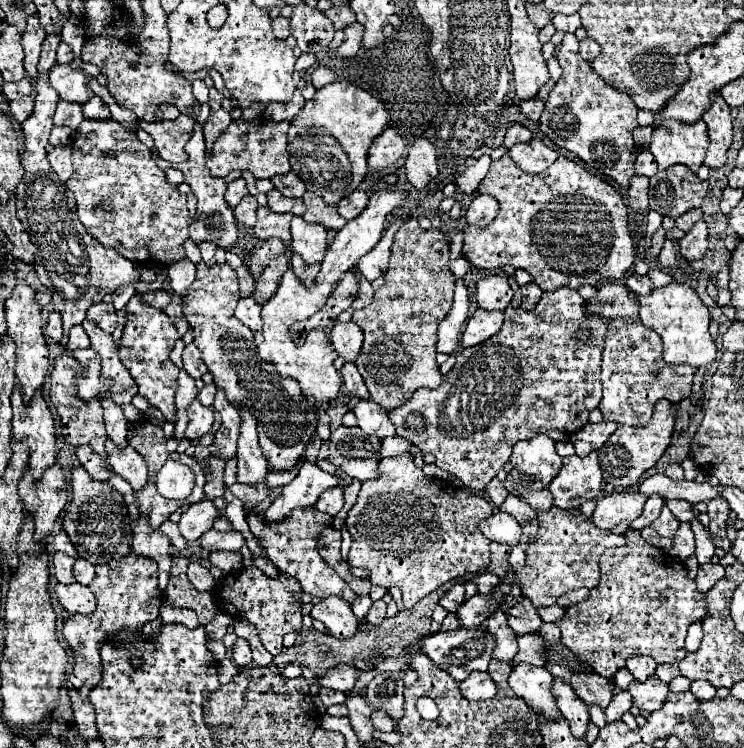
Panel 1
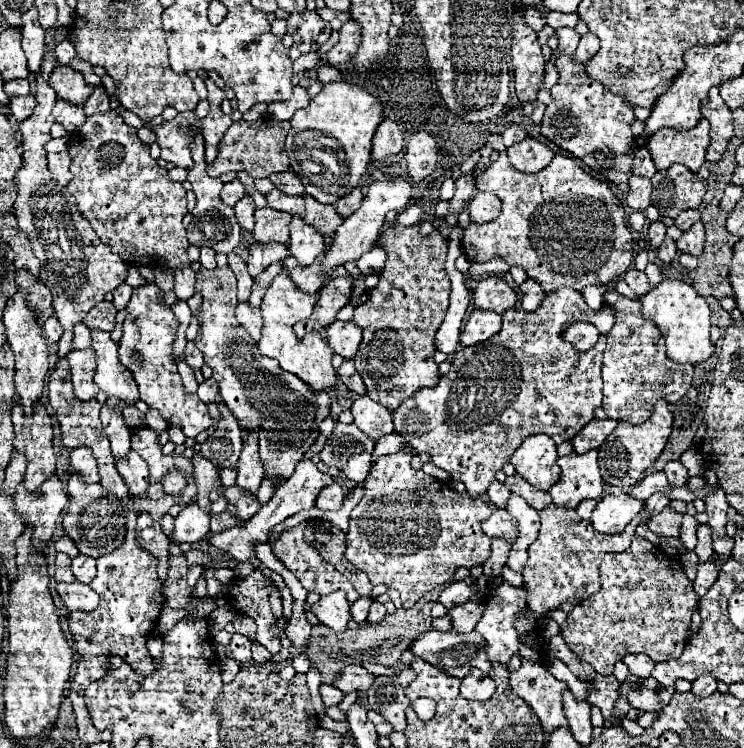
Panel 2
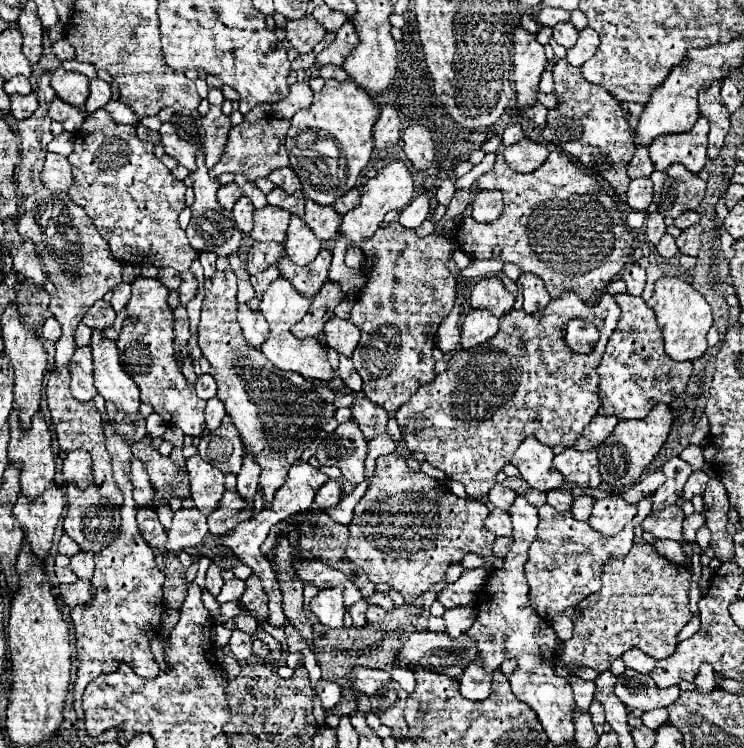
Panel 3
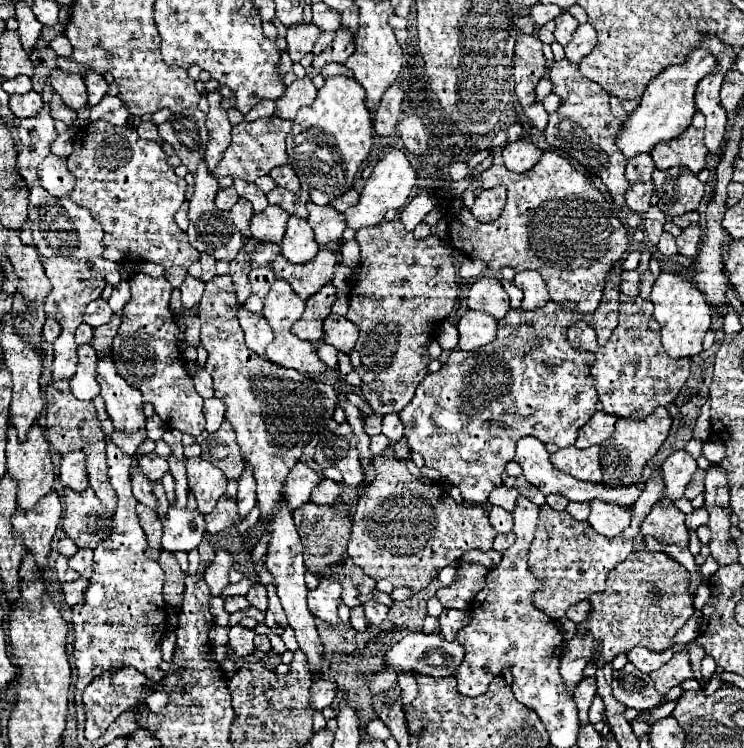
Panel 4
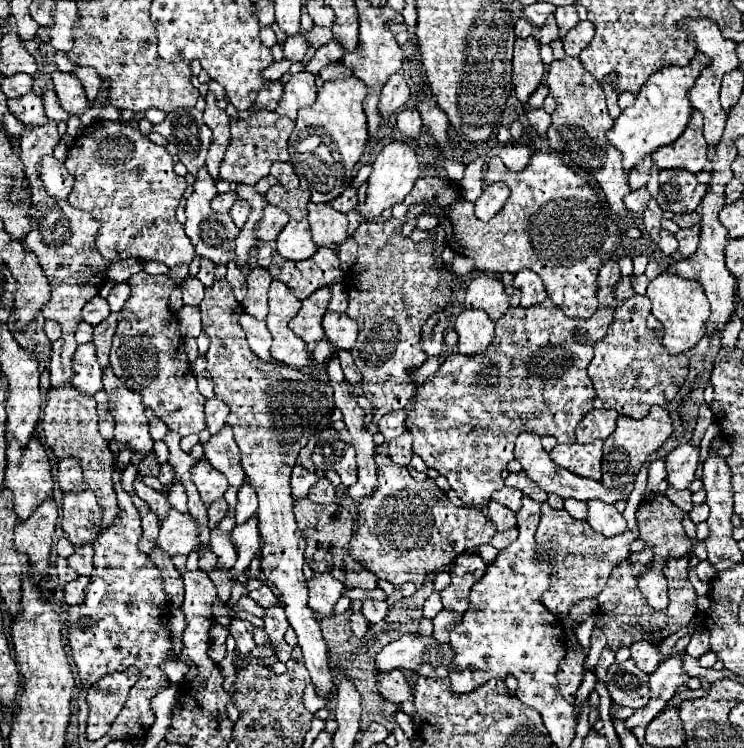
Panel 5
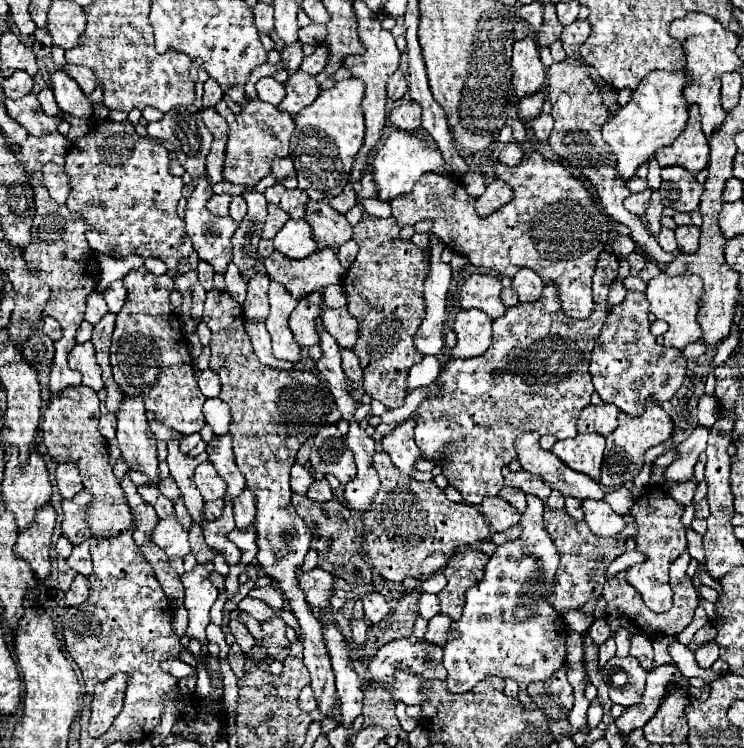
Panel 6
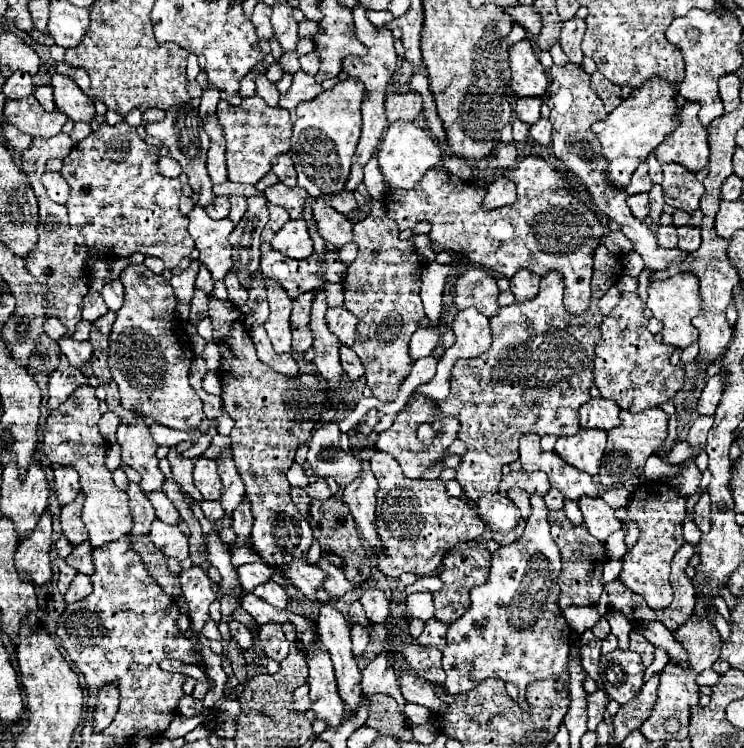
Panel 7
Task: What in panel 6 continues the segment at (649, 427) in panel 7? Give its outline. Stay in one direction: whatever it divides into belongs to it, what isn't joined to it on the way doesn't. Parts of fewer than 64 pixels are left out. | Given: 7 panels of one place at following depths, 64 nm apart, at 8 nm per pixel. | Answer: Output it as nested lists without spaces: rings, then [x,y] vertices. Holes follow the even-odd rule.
[[[648,406],[642,416],[628,416],[620,412],[618,422],[620,422],[618,428],[606,436],[604,464],[602,464],[602,476],[600,476],[600,484],[606,488],[616,488],[628,480],[634,480],[644,466],[646,452],[652,446],[668,440],[672,434],[672,420],[662,410],[662,406]]]

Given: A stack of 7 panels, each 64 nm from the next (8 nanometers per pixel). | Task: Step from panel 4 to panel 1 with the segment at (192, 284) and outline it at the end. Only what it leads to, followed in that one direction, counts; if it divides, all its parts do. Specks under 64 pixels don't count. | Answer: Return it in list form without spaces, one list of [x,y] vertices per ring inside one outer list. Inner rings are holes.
[[[188,258],[178,260],[178,262],[174,262],[174,264],[168,266],[170,284],[172,284],[172,290],[178,296],[184,296],[184,292],[190,288],[190,284],[194,280],[194,274],[196,274],[196,266]]]

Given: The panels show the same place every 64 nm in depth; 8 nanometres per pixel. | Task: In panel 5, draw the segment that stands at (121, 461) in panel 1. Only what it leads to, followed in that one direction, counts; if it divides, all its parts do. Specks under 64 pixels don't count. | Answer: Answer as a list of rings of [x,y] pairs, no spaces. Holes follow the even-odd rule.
[[[136,478],[136,482],[134,482],[134,490],[136,490],[136,494],[150,506],[150,510],[152,510],[160,520],[172,510],[172,506],[170,506],[166,494],[156,492],[154,488],[148,488],[148,486],[142,484],[138,478]]]

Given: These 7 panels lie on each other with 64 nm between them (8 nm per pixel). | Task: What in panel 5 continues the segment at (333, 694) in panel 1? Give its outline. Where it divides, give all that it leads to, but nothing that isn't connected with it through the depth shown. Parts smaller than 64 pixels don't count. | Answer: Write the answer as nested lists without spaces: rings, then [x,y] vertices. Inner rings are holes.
[[[312,684],[304,690],[302,702],[304,702],[304,706],[306,706],[312,714],[314,714],[314,712],[318,712],[320,708],[324,708],[324,706],[328,704],[328,700],[324,700],[324,698],[318,698],[318,696],[316,696],[316,690],[314,690],[314,686],[312,686]]]

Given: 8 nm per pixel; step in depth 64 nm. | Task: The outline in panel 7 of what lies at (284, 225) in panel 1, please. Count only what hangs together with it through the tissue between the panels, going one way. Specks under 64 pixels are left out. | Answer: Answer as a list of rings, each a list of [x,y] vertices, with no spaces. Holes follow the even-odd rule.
[[[268,204],[268,210],[270,210],[270,222],[266,224],[266,228],[262,230],[262,242],[270,242],[274,238],[274,234],[290,220],[288,212],[280,206],[274,206],[274,204]]]

